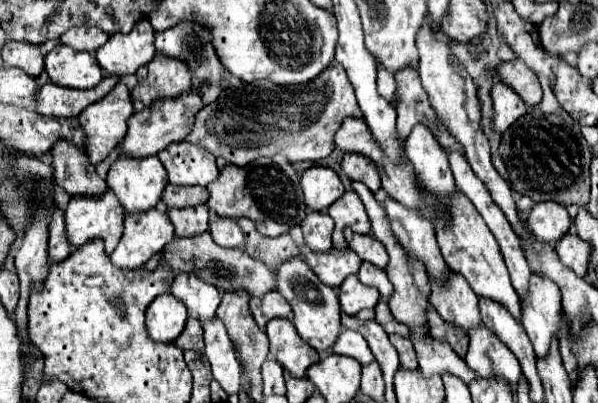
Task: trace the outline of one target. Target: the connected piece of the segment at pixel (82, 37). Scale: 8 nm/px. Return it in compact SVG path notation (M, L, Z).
M73 27L61 35L63 45L87 53L97 51L101 45L105 45L107 39L109 39L107 33L101 33L101 29L93 29L93 27Z

